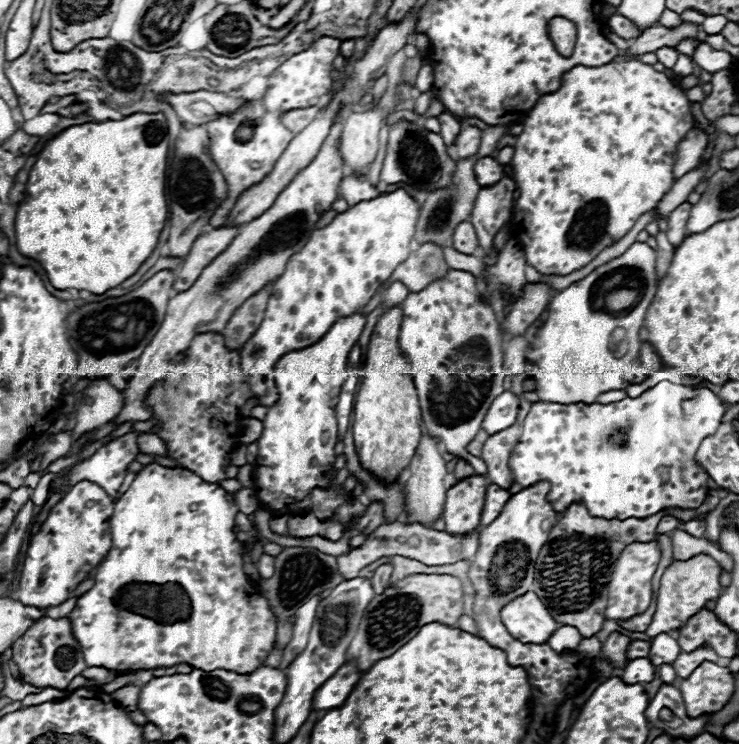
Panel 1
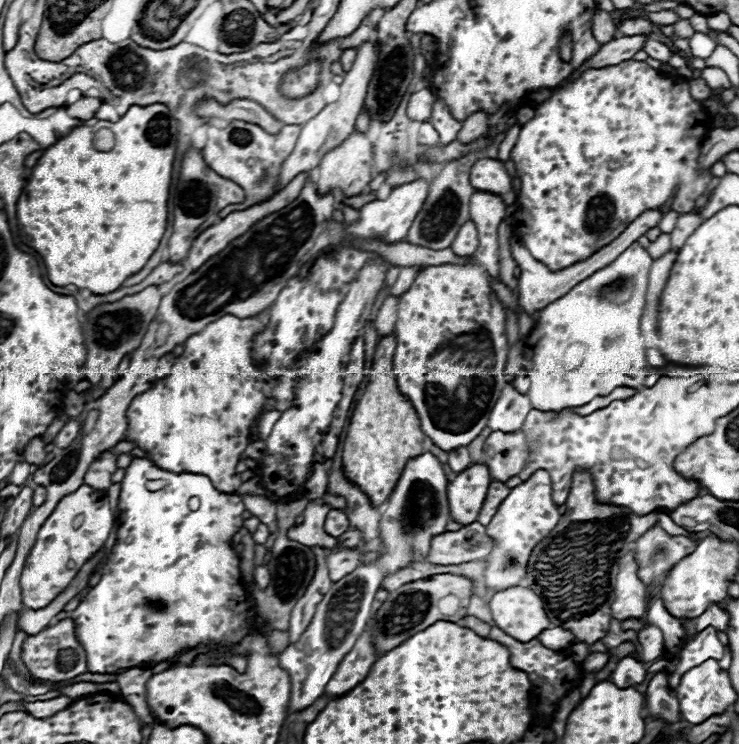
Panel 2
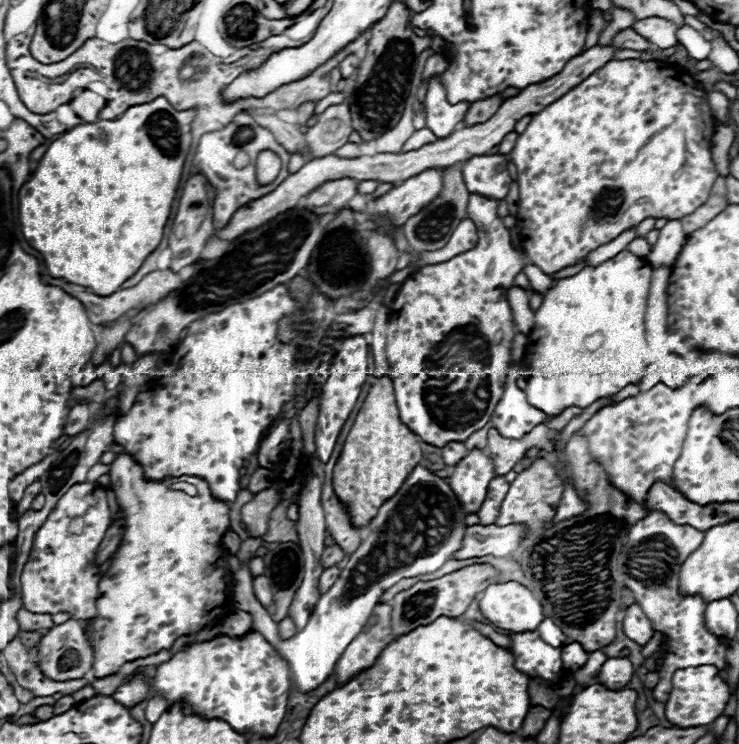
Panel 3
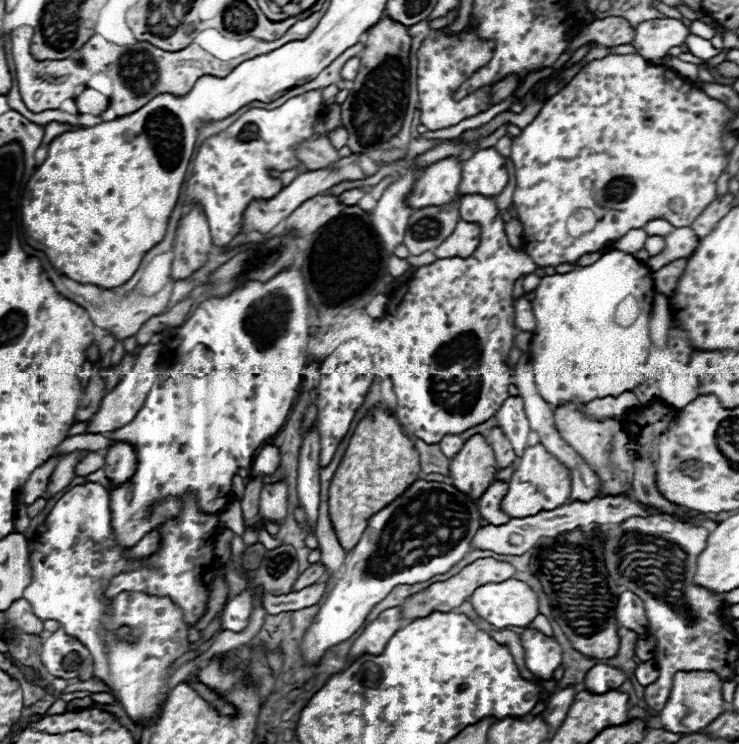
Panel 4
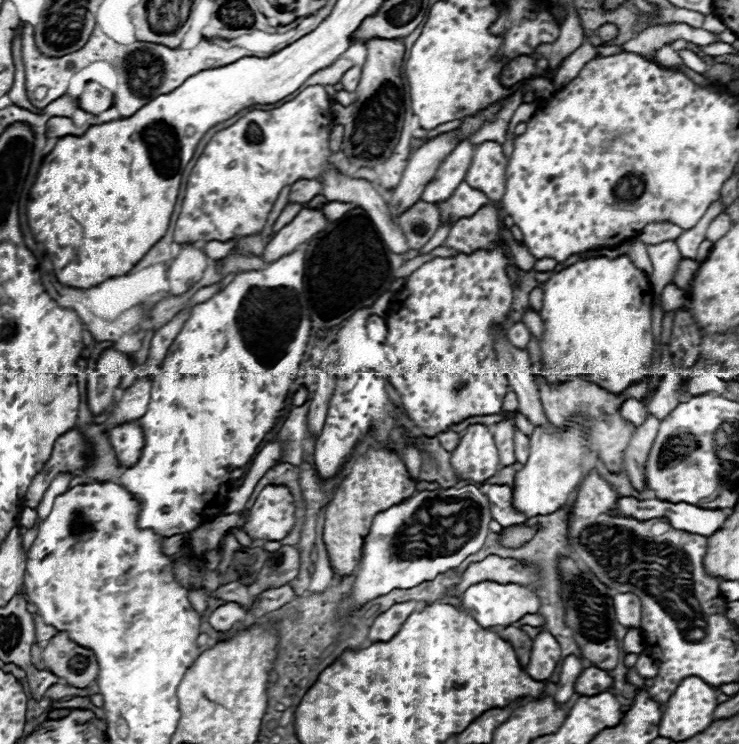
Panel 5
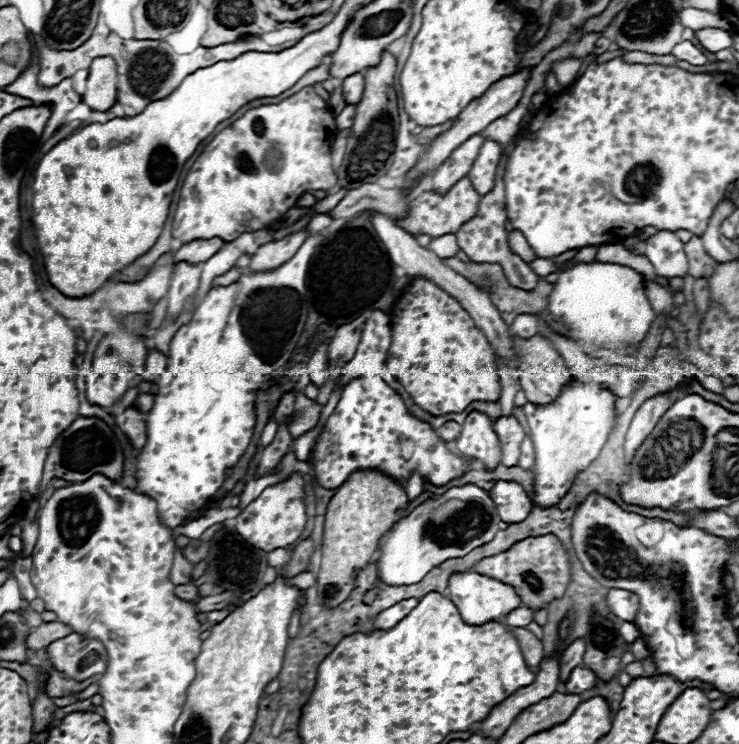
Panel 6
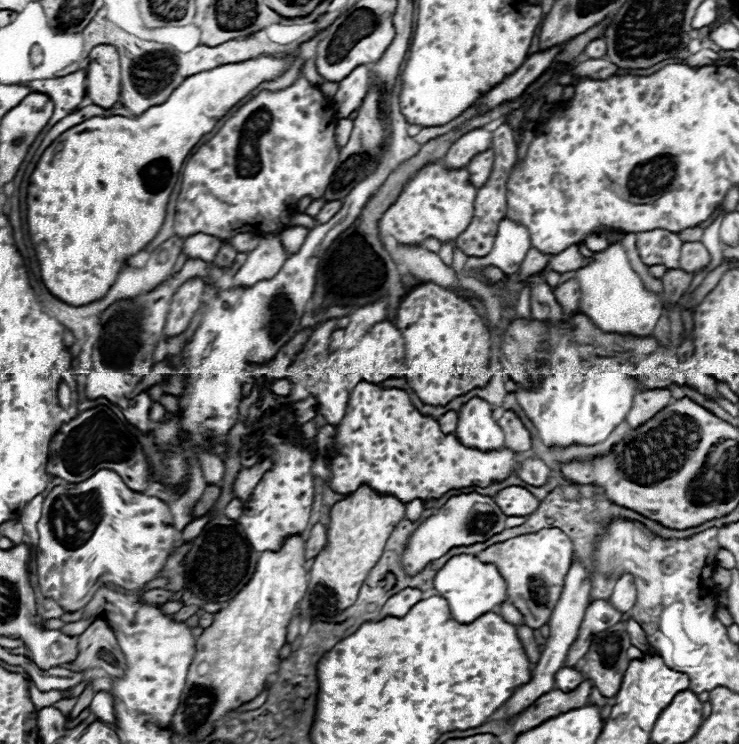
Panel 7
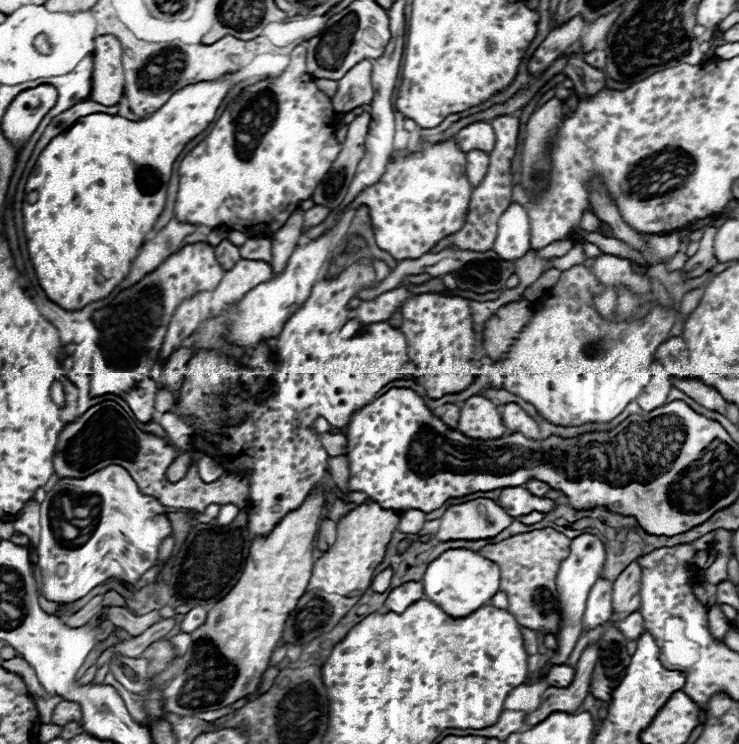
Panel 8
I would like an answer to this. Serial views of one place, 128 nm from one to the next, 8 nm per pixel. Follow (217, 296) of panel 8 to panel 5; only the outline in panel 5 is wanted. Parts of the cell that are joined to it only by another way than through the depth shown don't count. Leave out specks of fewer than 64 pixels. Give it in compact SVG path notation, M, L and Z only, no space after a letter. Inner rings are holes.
M302 208L296 218L286 224L264 248L264 260L272 262L278 260L280 256L292 252L298 244L304 244L310 240L316 232L324 230L328 226L328 220L322 210L312 210L312 208Z

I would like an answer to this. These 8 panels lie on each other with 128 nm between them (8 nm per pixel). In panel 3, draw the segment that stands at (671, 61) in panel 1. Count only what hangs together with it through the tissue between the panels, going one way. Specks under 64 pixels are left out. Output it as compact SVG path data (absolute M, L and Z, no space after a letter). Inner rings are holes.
M632 28L620 32L620 34L614 38L612 44L618 46L618 48L632 48L632 50L638 50L638 52L644 52L644 50L652 50L652 48L654 48L648 40L644 40L642 36L638 36Z

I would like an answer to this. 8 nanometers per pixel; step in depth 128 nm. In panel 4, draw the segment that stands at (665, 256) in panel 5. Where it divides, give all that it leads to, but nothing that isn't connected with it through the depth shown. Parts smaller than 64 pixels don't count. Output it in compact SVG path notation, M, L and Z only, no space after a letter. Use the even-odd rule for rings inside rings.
M648 236L646 238L646 250L650 256L662 252L664 250L664 238L662 236Z

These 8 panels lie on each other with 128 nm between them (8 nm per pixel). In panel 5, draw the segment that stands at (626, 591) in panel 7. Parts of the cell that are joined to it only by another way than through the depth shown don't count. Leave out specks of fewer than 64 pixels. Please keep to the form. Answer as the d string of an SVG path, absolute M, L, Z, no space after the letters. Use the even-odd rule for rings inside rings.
M632 592L614 596L616 620L626 628L640 628L640 598Z

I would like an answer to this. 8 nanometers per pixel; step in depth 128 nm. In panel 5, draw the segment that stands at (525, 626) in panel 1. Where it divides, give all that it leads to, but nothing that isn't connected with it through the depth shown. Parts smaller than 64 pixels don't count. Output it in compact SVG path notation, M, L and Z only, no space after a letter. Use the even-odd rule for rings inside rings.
M480 582L480 584L470 586L462 594L462 606L470 610L470 614L476 618L476 622L482 628L490 628L490 626L512 626L518 620L522 620L526 614L538 612L540 610L540 600L538 600L538 594L528 586Z

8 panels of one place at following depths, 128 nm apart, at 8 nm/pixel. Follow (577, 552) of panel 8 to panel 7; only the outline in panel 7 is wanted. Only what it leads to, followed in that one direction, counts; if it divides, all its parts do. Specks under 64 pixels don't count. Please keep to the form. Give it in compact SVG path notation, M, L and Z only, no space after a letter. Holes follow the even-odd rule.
M572 562L570 566L570 572L564 580L564 590L562 590L562 596L552 612L552 618L550 618L550 636L544 644L544 650L542 650L542 656L536 664L536 668L532 670L532 680L524 686L520 686L506 702L506 720L510 718L516 718L524 708L528 708L528 704L534 704L544 692L550 692L556 688L554 684L554 676L556 672L564 666L566 662L566 656L568 656L568 650L570 646L574 644L576 636L578 636L578 630L580 630L580 624L584 620L584 612L586 612L586 606L588 606L588 596L590 596L590 576L586 572L586 568L578 562Z

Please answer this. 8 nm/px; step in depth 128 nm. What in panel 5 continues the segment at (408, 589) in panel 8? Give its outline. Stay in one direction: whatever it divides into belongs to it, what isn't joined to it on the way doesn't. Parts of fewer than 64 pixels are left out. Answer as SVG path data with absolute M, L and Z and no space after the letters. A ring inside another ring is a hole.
M400 602L400 604L390 606L372 622L370 632L368 632L368 642L372 644L372 642L390 640L400 630L404 620L414 612L414 608L416 608L416 602Z

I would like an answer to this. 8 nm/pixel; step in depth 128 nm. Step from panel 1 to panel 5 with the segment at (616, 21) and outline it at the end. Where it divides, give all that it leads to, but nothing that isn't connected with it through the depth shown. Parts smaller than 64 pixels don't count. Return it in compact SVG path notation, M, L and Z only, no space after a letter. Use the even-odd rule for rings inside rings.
M650 24L646 26L638 36L634 36L632 40L624 42L622 48L626 52L636 52L644 58L654 58L656 50L660 50L664 44L670 44L674 40L686 40L686 42L694 42L698 46L706 46L706 44L714 44L718 42L718 38L702 28L692 28L688 24Z

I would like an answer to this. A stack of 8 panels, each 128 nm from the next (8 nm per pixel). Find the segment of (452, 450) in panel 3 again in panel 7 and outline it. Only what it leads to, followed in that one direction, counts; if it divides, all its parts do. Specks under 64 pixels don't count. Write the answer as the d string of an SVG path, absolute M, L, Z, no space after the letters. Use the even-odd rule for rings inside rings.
M446 412L440 420L438 420L440 428L444 434L454 434L456 426L458 426L458 414L456 412Z

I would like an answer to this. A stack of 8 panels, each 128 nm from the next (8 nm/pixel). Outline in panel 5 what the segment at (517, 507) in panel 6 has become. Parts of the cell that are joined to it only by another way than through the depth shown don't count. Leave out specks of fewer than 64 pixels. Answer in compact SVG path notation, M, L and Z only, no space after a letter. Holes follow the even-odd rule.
M492 484L486 488L486 496L490 502L490 514L500 526L514 526L526 520L524 514L512 508L512 488L502 484Z

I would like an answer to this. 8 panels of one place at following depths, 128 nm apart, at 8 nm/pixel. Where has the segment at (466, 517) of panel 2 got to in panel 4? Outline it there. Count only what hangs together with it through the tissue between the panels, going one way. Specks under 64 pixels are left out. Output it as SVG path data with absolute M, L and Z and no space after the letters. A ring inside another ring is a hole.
M476 434L472 436L470 440L464 442L462 450L452 458L450 462L450 478L452 478L452 486L458 488L460 492L468 494L472 500L478 500L486 488L494 482L496 478L496 458L494 458L494 452L490 448L490 444L484 440L484 436Z

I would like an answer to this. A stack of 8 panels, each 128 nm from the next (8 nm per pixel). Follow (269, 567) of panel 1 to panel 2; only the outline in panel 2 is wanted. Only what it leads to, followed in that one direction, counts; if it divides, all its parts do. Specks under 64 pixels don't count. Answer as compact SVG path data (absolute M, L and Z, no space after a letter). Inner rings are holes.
M262 564L262 566L256 566L254 570L254 580L260 588L266 588L270 584L270 568L268 564Z

